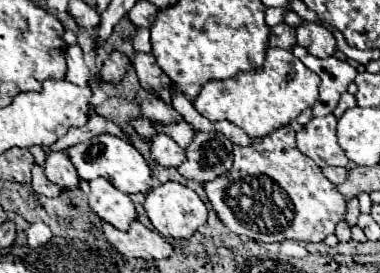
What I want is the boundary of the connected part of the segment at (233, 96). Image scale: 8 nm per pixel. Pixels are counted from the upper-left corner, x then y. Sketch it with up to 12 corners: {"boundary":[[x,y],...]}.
{"boundary":[[292,51],[208,81],[194,99],[210,121],[252,139],[318,101],[320,79]]}

